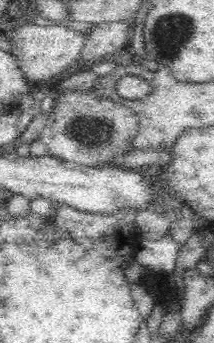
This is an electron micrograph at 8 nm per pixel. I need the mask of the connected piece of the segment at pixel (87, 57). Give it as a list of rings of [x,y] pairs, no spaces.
[[[125,20],[96,24],[92,30],[86,33],[86,40],[84,40],[78,62],[91,66],[110,53],[130,48],[130,46],[124,46],[129,37],[128,22]]]

